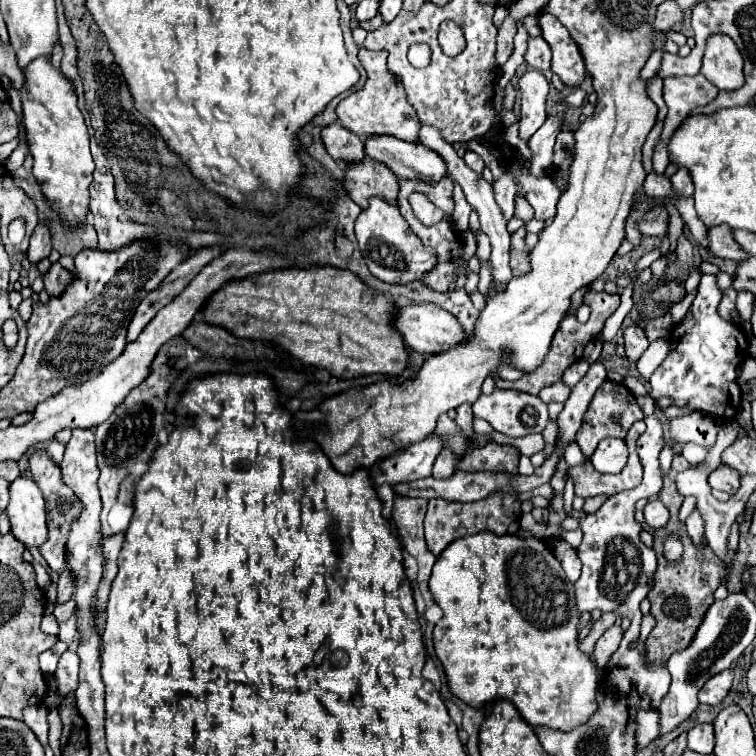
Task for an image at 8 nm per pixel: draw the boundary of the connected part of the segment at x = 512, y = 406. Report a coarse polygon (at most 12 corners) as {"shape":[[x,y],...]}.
{"shape":[[494,389],[472,405],[508,437],[542,433],[540,397]]}

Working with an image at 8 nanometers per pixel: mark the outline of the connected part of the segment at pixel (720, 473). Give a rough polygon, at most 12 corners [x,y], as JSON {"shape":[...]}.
{"shape":[[728,465],[710,473],[712,489],[734,495],[740,487],[740,473]]}

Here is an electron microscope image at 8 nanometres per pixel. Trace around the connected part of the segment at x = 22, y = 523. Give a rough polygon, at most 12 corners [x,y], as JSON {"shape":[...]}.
{"shape":[[18,477],[6,509],[12,535],[26,549],[48,539],[38,485]]}

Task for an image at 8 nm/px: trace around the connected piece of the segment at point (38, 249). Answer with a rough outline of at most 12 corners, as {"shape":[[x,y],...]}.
{"shape":[[38,225],[30,237],[28,261],[38,263],[52,251],[50,231]]}

